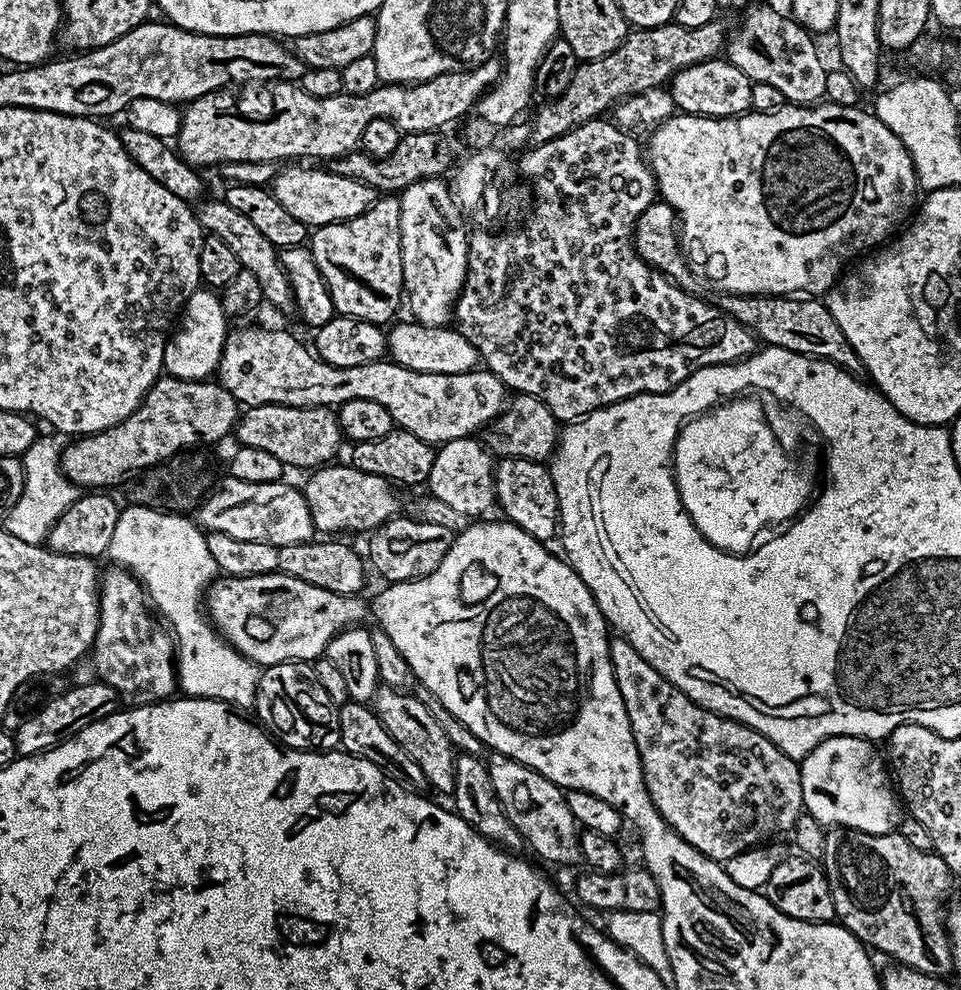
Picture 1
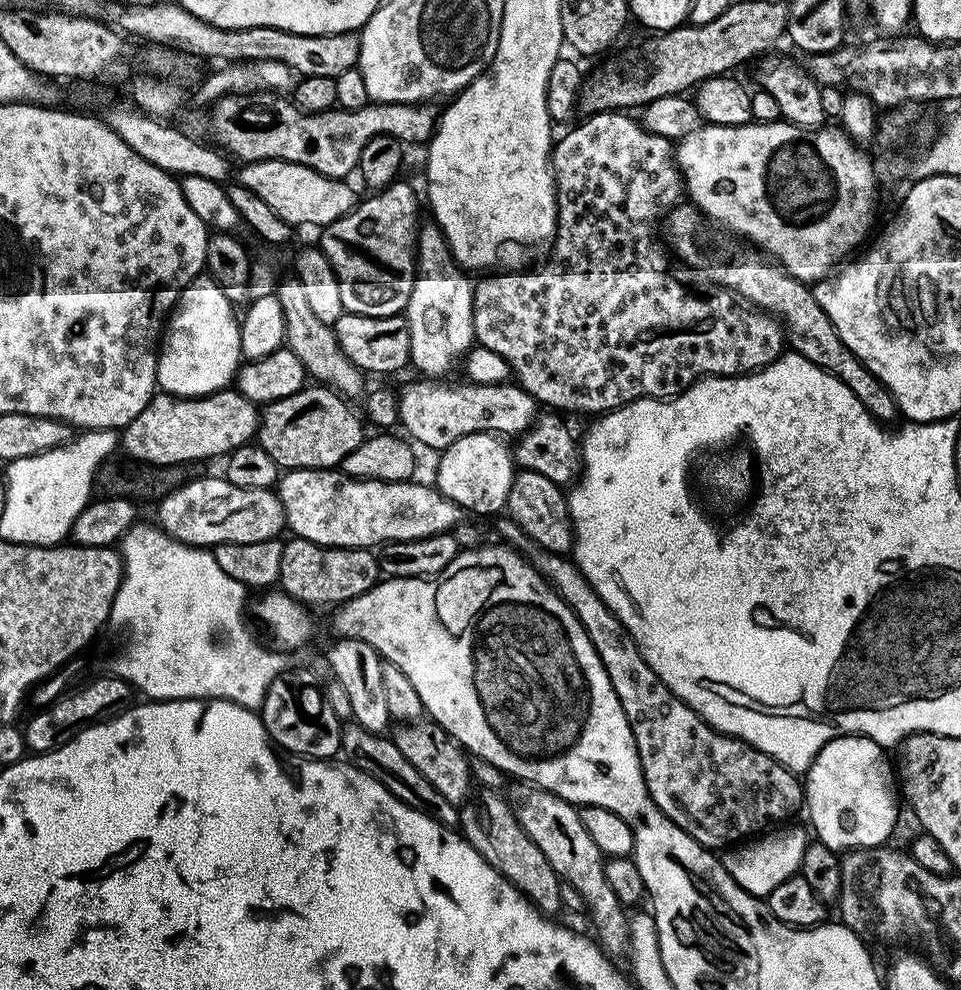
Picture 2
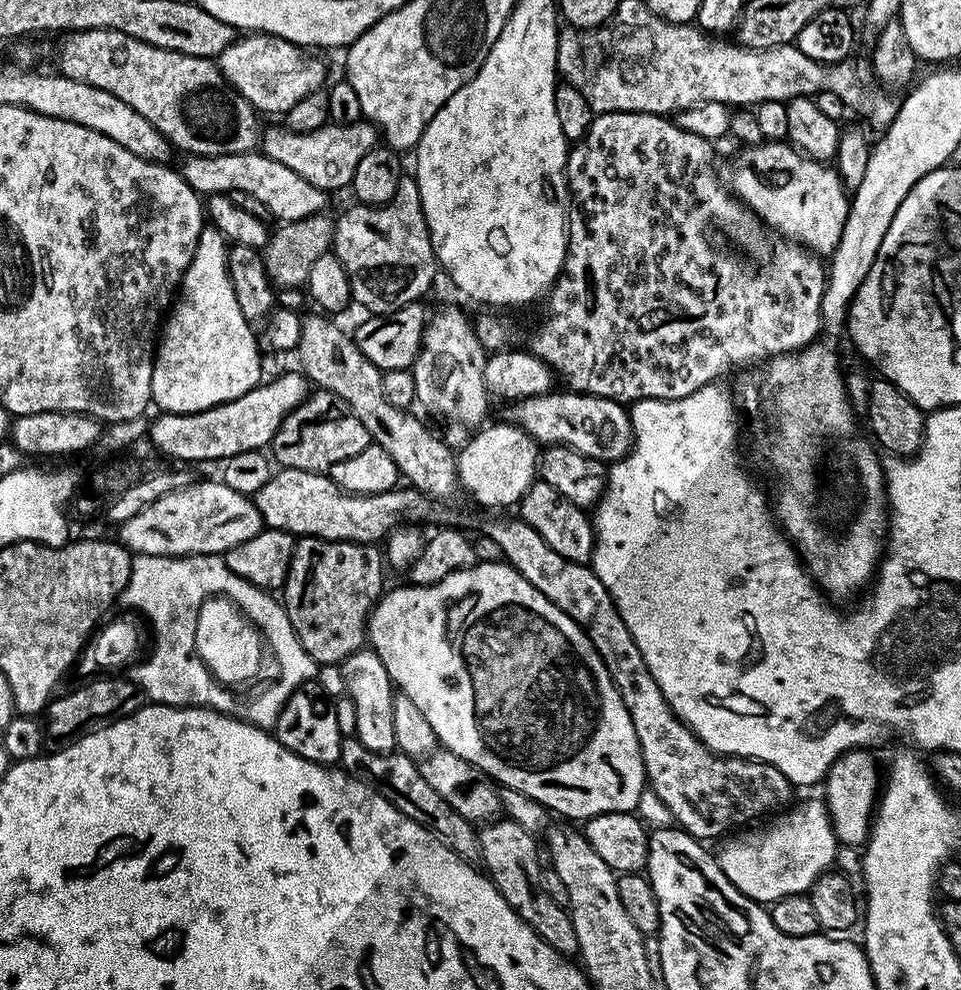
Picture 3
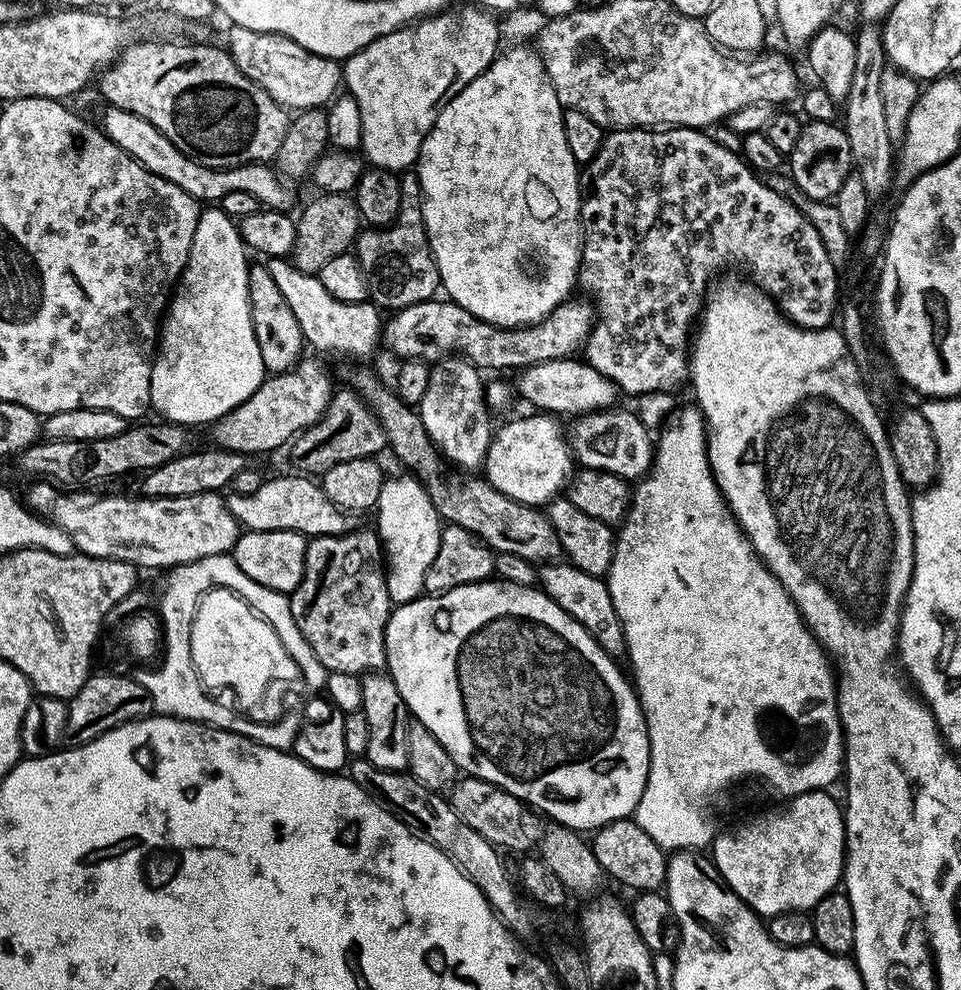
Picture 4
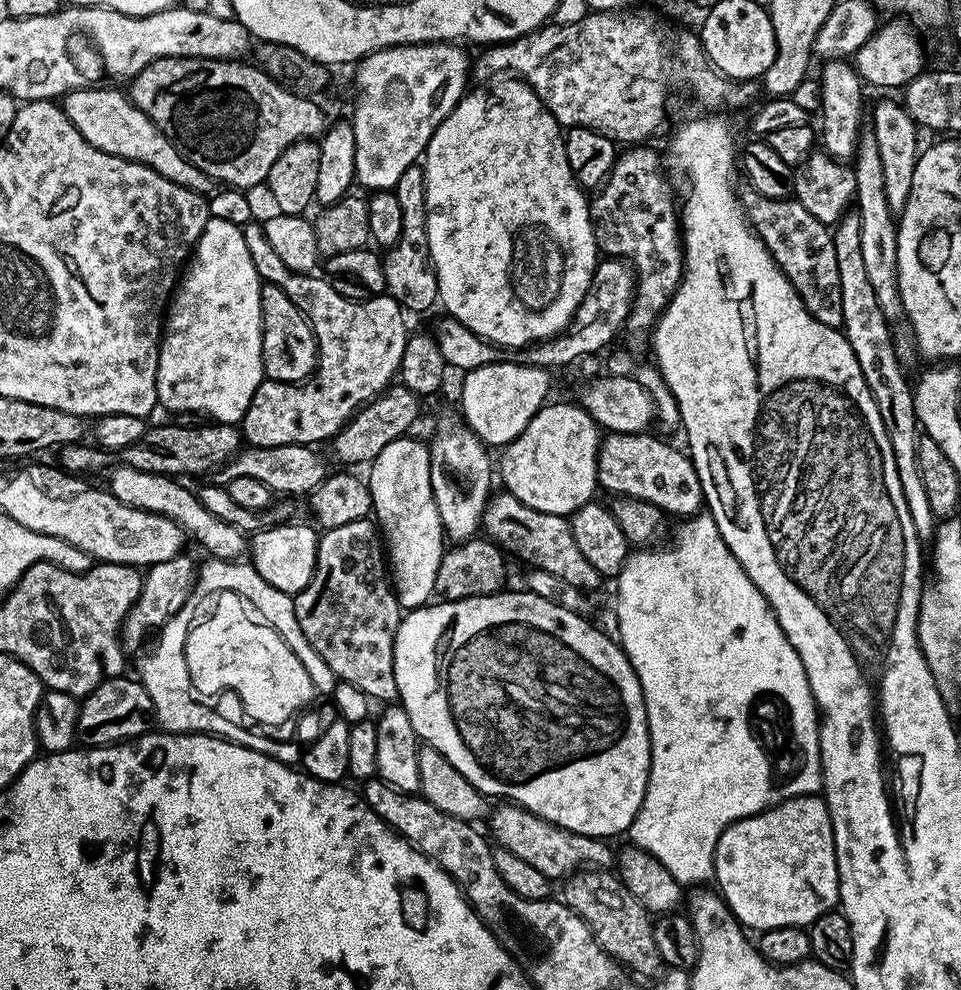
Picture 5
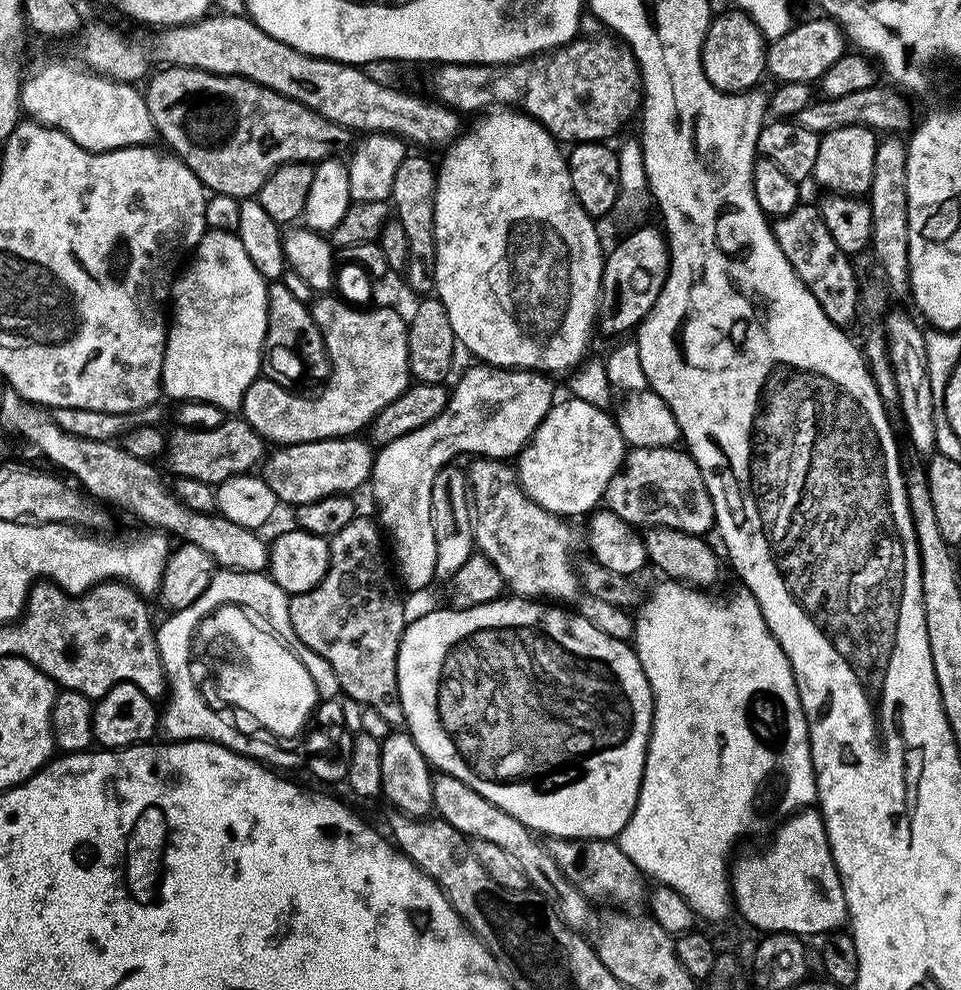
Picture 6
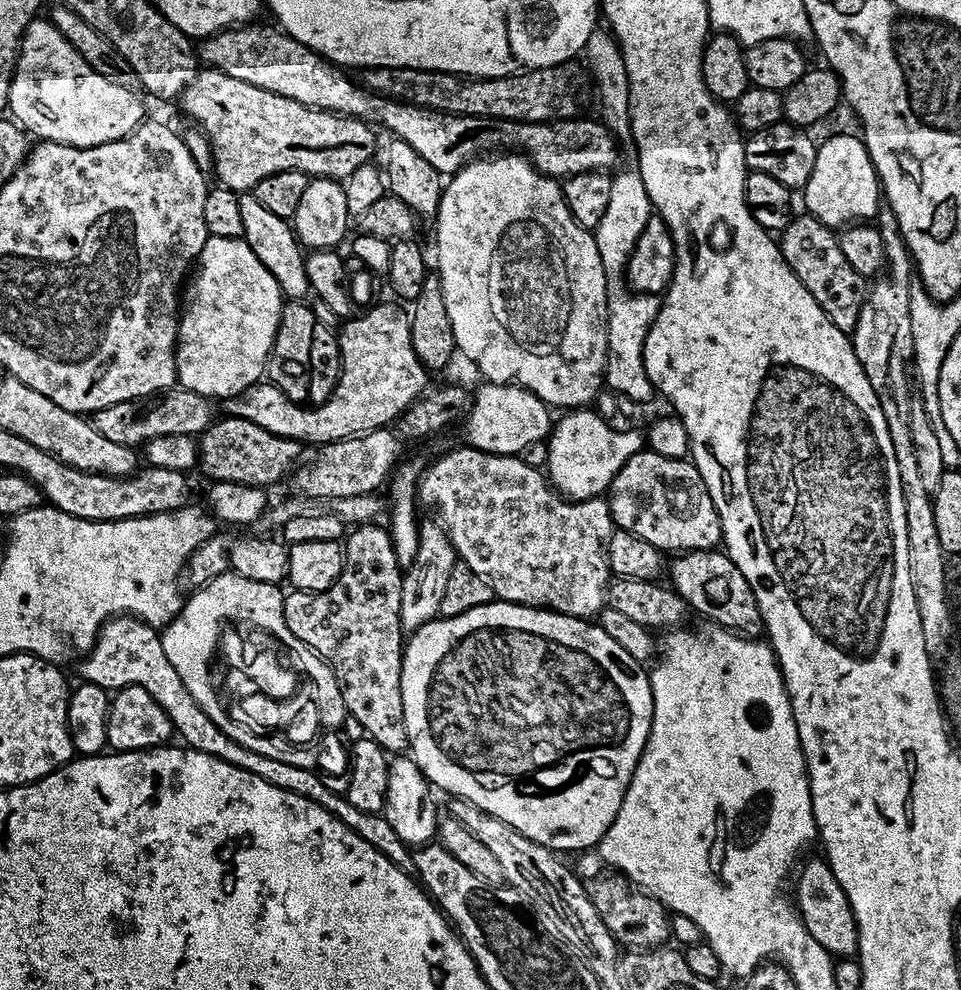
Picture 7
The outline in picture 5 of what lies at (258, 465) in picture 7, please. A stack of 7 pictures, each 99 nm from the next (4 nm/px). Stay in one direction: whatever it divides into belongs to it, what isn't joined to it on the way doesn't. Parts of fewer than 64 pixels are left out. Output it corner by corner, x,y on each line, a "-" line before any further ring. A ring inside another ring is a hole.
200,422
197,428
187,428
184,424
160,424
157,428
149,427
129,448
123,448
118,453
120,464
130,466
134,470
146,470
154,474
162,474
173,478
188,478
184,476
200,476
203,472
215,473
230,457
235,456
242,447
242,432
235,424
217,424
215,422

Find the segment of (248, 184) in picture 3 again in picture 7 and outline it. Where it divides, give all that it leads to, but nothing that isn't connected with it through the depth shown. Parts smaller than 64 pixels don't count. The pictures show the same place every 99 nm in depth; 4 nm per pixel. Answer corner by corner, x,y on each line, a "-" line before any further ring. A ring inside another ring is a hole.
33,18
28,23
24,39
20,42
12,81
8,83
7,111
11,119
24,132
32,136
34,134
40,140
53,140
75,148
93,148
129,136
132,129
145,119
143,102
126,85
120,84
124,82
119,79
102,78
102,74
95,72
82,58
82,54
78,54
78,50
70,46
66,38
62,38
62,34
52,25
51,19
40,19

